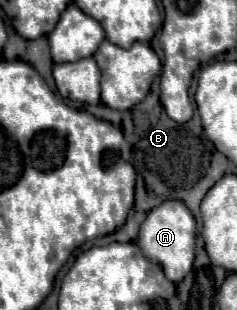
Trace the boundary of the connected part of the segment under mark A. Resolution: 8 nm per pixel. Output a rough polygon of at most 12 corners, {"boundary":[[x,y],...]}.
{"boundary":[[182,200],[148,212],[136,242],[178,284],[192,270],[196,222]]}

